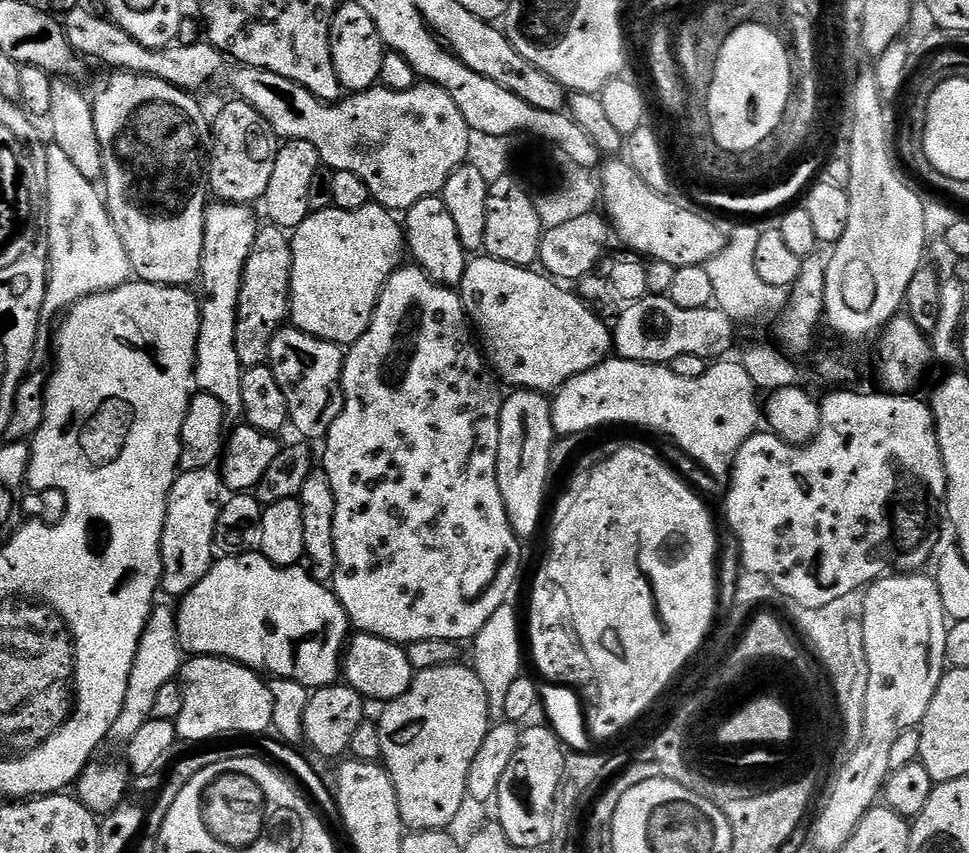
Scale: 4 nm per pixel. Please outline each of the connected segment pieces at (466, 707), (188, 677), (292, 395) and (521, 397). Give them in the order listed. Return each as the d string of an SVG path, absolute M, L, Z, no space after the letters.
M467 663L439 664L430 670L416 672L412 685L396 700L383 705L384 713L378 717L382 763L388 769L398 794L398 810L402 814L405 829L414 832L444 830L456 820L456 815L464 808L464 800L469 799L468 779L470 765L486 739L490 727L488 695L482 678L478 678L475 668Z
M192 656L182 665L182 683L182 714L178 714L174 721L181 741L212 742L217 738L231 737L228 736L231 732L245 732L252 736L255 732L268 732L273 727L274 702L265 677L236 660L223 660L220 656Z
M285 326L274 334L267 365L286 397L288 418L291 427L296 427L300 435L297 437L308 442L323 441L327 437L334 418L338 418L344 405L344 397L338 391L344 358L341 345L319 340L297 328Z
M512 390L503 397L500 405L500 441L498 442L498 490L502 490L502 502L506 506L506 514L510 518L510 526L516 531L517 537L532 536L540 528L540 519L544 516L544 495L548 492L550 477L547 474L550 463L550 450L557 439L556 431L552 425L552 401L541 391Z

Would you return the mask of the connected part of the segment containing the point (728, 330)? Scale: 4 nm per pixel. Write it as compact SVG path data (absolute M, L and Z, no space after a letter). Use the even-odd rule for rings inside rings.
M647 295L641 300L631 301L612 331L612 347L621 360L643 364L671 365L674 358L682 354L698 354L698 358L709 362L719 361L732 348L736 340L737 325L722 309L715 306L698 310L682 310L668 297Z

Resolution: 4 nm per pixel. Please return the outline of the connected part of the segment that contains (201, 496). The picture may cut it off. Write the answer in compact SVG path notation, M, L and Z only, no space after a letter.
M215 467L181 471L177 475L170 490L160 543L164 571L162 588L165 593L168 591L175 598L183 598L211 570L216 552L218 514L225 492L224 481Z

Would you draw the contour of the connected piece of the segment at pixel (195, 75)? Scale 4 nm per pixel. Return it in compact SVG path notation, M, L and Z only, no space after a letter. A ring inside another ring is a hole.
M72 8L62 16L64 33L70 46L89 61L101 60L104 64L110 64L108 66L111 69L136 72L140 76L153 76L185 90L197 90L196 88L202 87L203 84L210 83L215 78L216 71L226 63L225 57L207 42L177 42L169 44L167 48L147 48L134 38L130 38L130 34L126 34L126 30L112 23L111 19L101 16L95 16L84 8Z

